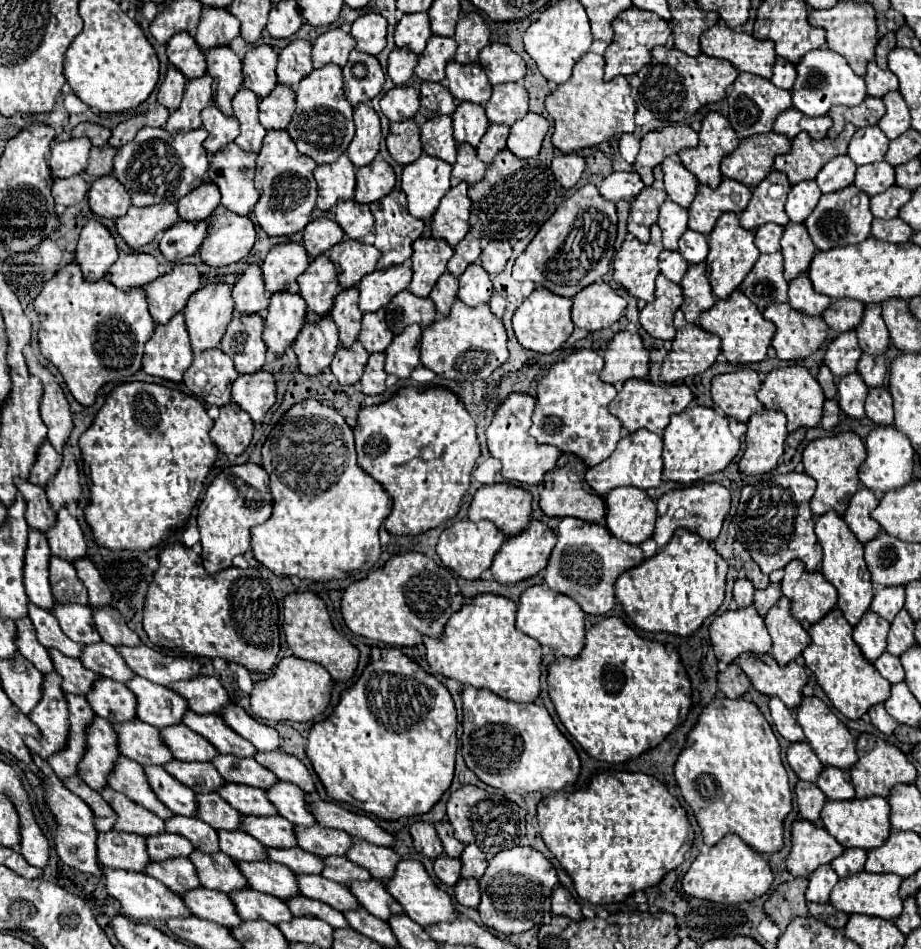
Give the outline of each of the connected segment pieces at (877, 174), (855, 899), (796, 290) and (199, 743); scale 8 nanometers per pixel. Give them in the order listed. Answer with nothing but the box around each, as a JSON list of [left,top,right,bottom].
[[854,161,894,197],[830,871,902,921],[788,275,832,317],[160,723,218,761]]

